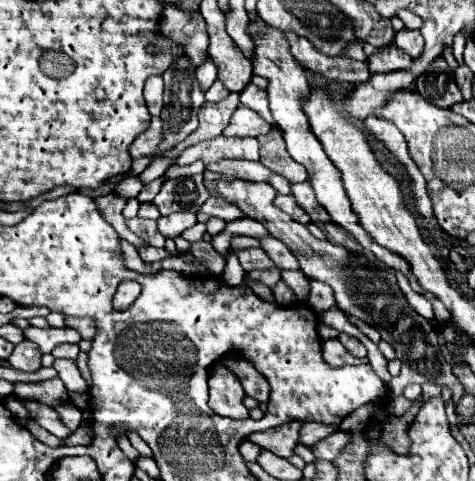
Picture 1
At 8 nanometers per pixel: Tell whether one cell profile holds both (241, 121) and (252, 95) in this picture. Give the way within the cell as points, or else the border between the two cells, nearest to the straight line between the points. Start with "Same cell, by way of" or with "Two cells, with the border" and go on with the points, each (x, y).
Two cells, with the border (241, 104), (246, 105), (251, 109), (254, 109), (257, 113), (259, 113), (261, 117), (263, 117), (263, 119), (266, 119), (272, 126)

